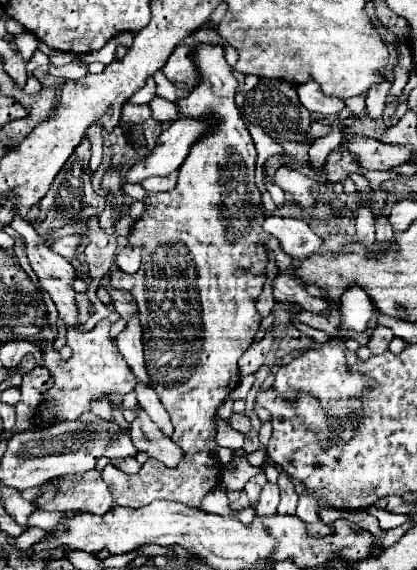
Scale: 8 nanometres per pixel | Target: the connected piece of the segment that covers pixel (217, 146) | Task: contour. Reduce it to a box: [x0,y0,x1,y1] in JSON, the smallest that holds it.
[101,43,269,507]

